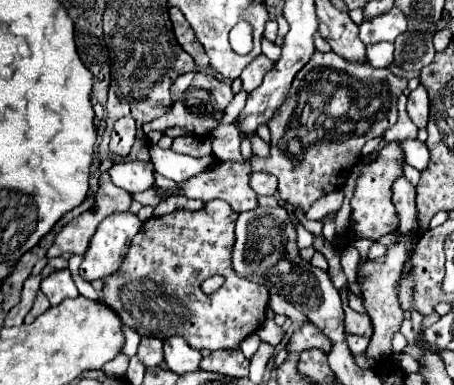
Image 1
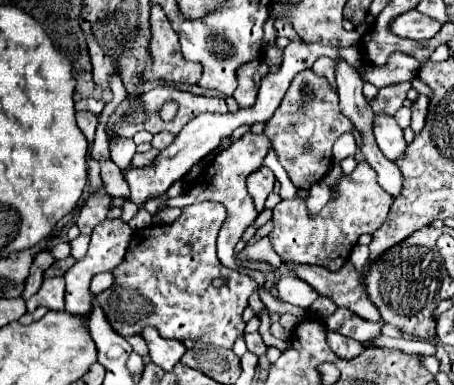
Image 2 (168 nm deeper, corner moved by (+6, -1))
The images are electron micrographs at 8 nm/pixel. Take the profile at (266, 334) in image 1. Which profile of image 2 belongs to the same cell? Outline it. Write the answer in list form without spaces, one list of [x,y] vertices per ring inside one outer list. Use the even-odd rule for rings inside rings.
[[[258,332],[246,334],[246,336],[244,336],[244,340],[246,340],[246,346],[248,346],[248,350],[250,350],[252,354],[260,356],[260,354],[264,354],[264,352],[266,352],[266,346],[264,346],[264,342],[262,342],[262,336],[260,336]]]

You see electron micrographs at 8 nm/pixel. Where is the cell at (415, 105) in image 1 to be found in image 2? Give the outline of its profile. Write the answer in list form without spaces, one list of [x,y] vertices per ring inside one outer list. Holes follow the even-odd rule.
[[[420,94],[420,98],[412,104],[412,124],[410,128],[418,134],[422,128],[424,128],[424,120],[426,120],[426,114],[428,114],[428,104],[430,104],[430,98]]]

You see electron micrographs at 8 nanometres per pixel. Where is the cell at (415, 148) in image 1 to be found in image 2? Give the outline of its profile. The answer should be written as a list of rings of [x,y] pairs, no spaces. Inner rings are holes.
[[[376,114],[374,116],[374,136],[378,142],[378,148],[388,160],[400,158],[404,154],[406,140],[402,136],[402,128],[396,124],[396,120],[388,114]]]

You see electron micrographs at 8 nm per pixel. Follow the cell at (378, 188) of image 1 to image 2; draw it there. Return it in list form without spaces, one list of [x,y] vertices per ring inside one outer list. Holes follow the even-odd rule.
[[[366,162],[358,164],[352,174],[344,176],[338,186],[332,188],[332,198],[313,218],[306,208],[308,194],[308,190],[298,188],[292,200],[280,200],[276,204],[276,208],[272,210],[274,228],[268,238],[283,260],[324,266],[330,272],[336,272],[344,266],[350,250],[356,246],[362,234],[372,234],[382,226],[392,206],[392,196],[380,188],[380,184],[376,182],[376,172]]]

